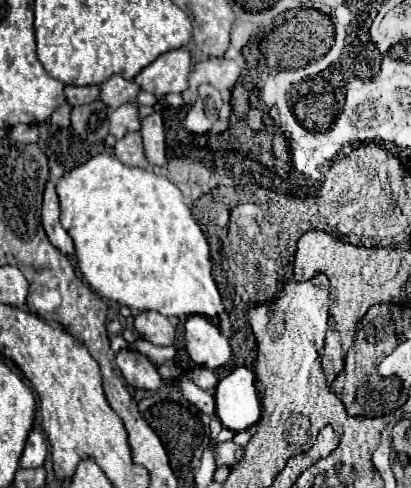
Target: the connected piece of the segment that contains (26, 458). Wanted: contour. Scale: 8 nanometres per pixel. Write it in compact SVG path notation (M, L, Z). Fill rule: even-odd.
M31 431L19 465L25 469L37 469L43 465L45 457L47 457L47 445L43 441L43 435L39 431Z

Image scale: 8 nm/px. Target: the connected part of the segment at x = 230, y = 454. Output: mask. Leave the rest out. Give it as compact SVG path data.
M225 441L213 447L213 457L215 457L215 465L217 467L235 467L241 457L243 457L243 447L235 445L233 441Z

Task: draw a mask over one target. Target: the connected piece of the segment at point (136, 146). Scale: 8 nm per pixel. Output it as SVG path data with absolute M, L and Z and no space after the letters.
M127 133L123 139L117 141L115 145L115 157L125 163L127 167L141 167L145 169L149 163L143 153L143 143L141 143L141 133Z

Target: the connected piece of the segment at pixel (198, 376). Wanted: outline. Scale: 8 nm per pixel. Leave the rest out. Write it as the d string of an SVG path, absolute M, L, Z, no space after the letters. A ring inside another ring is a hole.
M195 367L193 371L189 371L189 379L205 391L215 391L217 381L219 381L217 375L207 367Z

